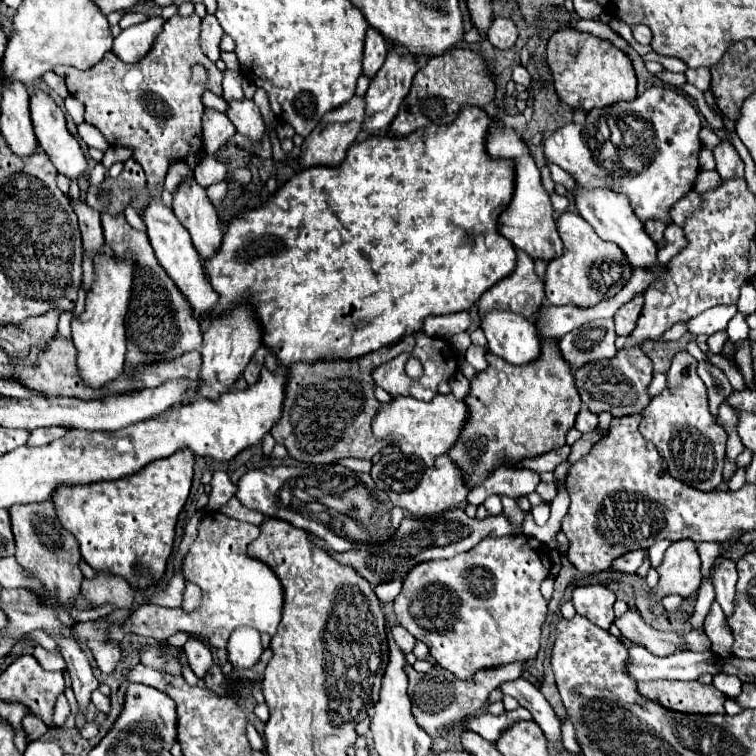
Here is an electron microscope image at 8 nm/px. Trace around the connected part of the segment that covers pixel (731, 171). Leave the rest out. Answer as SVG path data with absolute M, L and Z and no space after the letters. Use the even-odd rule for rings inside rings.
M721 141L719 145L713 147L713 157L717 161L717 173L723 179L731 179L731 177L743 177L743 161L737 155L735 147L729 141Z

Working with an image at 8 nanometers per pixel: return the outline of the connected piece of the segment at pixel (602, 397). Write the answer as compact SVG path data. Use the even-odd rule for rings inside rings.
M625 347L617 351L613 359L599 359L587 363L575 371L575 385L581 395L581 401L589 411L603 413L609 411L613 417L625 417L641 413L649 405L647 387L653 377L651 359L641 351L641 347Z

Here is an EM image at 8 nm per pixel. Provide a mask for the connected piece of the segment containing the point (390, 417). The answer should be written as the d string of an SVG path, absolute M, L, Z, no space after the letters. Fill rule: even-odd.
M453 393L437 395L433 401L419 401L413 397L395 397L389 405L381 405L373 419L373 433L379 439L391 437L391 443L399 443L401 451L407 455L421 457L429 467L435 459L447 453L459 439L463 425L467 423L469 409L463 401L455 399Z

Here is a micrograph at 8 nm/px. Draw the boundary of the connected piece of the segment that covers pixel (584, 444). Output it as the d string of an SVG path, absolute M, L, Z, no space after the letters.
M595 429L595 431L591 431L591 433L587 433L587 435L583 435L575 445L571 445L571 455L569 455L569 461L571 463L575 463L575 461L579 461L603 435L607 433L607 429Z

